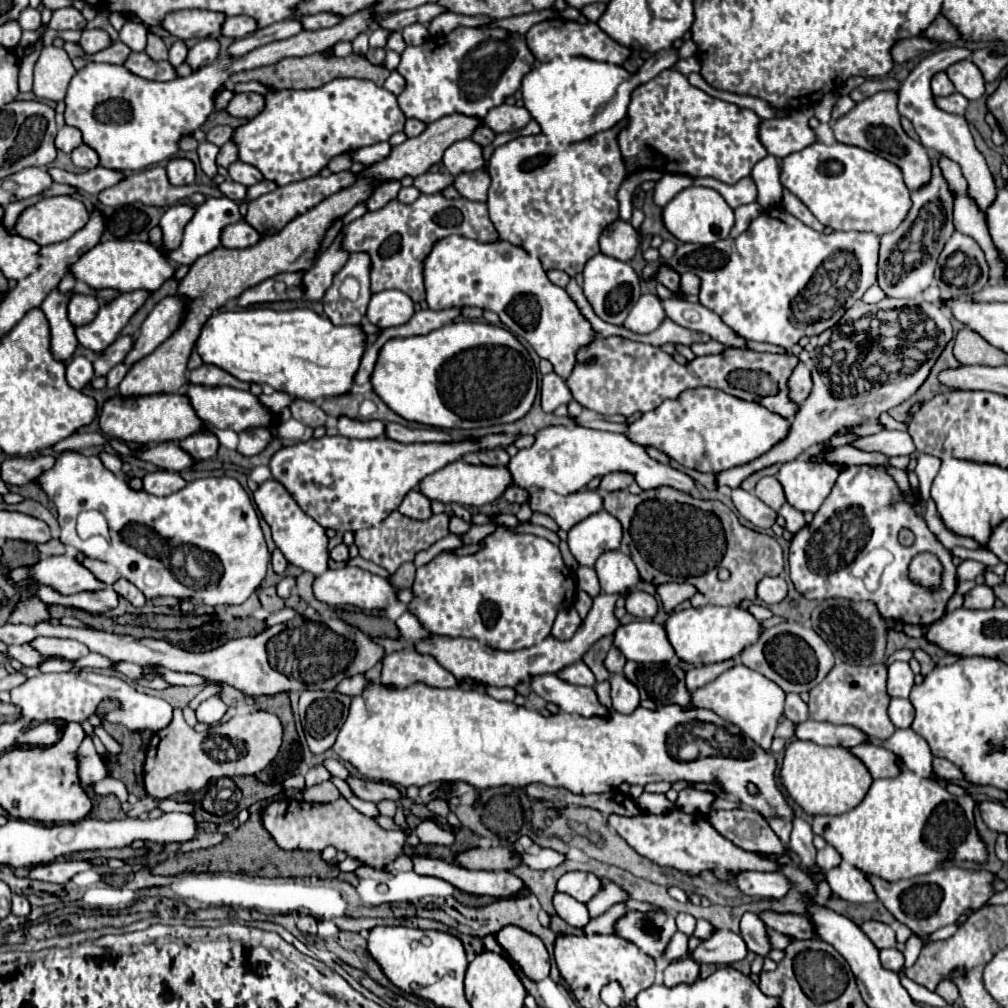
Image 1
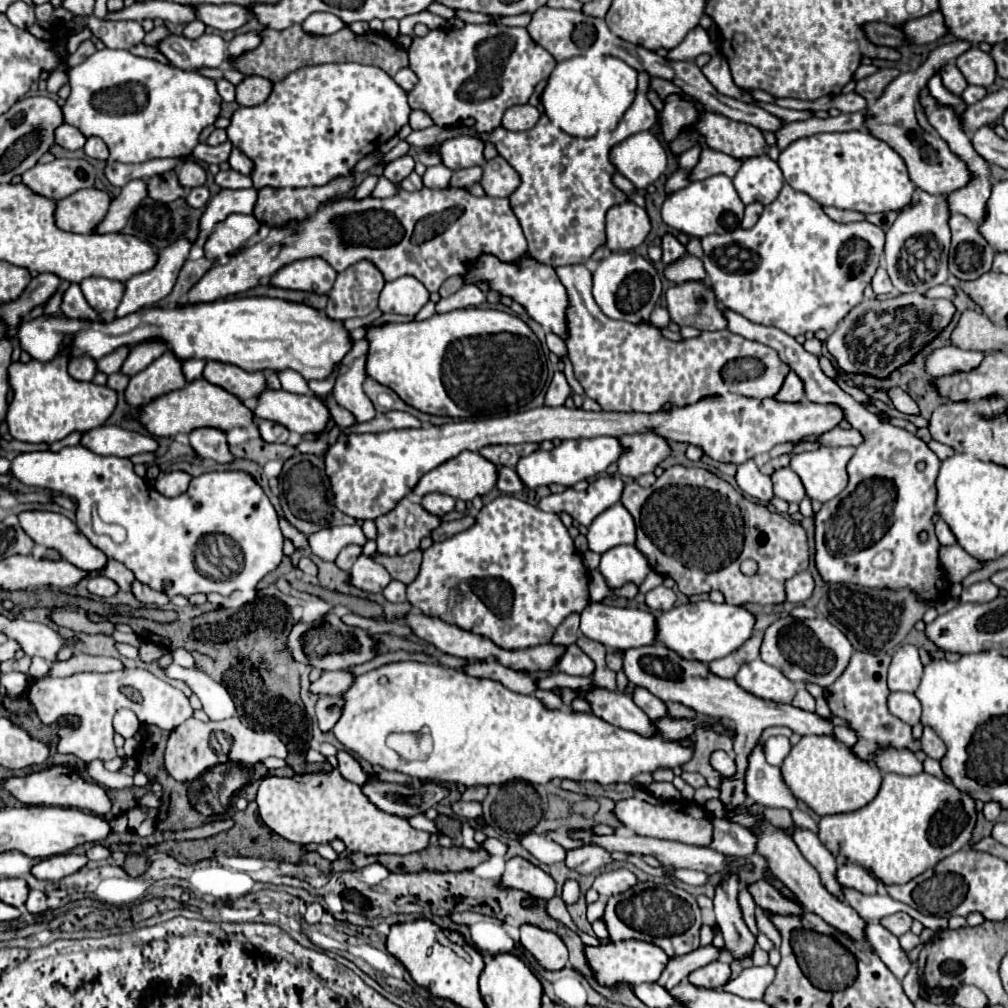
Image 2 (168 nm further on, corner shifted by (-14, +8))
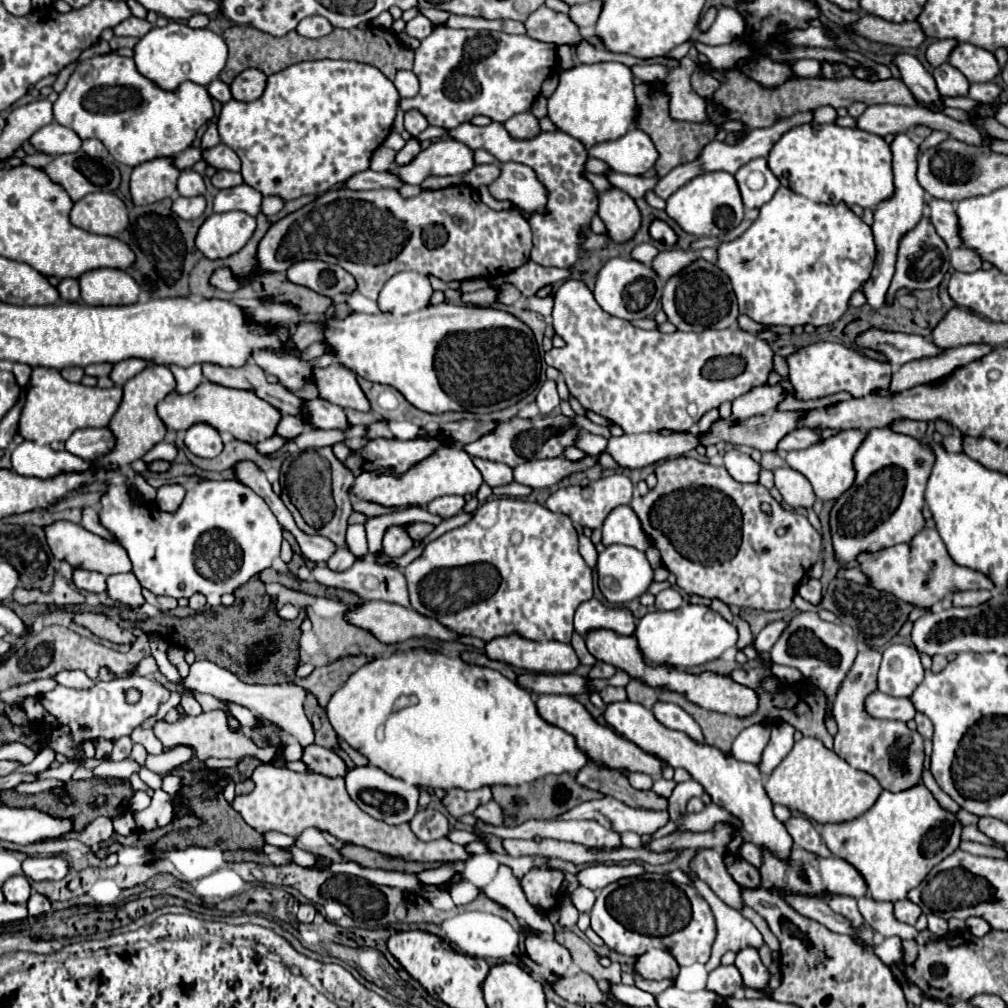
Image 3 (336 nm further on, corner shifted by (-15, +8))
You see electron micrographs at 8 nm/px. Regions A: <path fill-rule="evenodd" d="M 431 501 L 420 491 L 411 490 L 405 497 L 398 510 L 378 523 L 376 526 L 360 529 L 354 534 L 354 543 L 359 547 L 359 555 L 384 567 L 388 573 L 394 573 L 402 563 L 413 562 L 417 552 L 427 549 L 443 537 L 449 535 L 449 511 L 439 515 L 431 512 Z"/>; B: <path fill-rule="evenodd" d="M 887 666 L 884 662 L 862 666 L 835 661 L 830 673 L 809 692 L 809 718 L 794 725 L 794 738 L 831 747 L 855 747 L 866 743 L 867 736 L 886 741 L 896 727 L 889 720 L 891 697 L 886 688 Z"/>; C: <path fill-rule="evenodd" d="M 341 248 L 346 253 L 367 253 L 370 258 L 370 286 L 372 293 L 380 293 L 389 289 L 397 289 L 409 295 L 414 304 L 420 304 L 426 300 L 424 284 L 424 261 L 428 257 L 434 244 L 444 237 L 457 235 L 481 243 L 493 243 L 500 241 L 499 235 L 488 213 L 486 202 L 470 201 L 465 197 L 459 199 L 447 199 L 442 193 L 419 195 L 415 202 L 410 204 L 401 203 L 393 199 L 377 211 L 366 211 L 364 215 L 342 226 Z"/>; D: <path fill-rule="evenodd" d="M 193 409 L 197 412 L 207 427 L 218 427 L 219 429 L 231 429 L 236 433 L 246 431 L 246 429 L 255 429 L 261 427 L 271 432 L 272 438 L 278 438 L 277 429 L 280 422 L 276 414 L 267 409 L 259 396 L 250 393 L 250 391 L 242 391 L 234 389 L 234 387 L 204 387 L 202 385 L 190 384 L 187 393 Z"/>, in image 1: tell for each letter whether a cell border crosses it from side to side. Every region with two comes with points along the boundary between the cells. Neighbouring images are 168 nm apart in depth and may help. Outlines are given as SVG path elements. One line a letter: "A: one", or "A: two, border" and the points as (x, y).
A: two, border (398, 510), (410, 518), (419, 520), (433, 515)
B: two, border (809, 718), (834, 724), (850, 724), (859, 728), (866, 736)
C: one
D: one

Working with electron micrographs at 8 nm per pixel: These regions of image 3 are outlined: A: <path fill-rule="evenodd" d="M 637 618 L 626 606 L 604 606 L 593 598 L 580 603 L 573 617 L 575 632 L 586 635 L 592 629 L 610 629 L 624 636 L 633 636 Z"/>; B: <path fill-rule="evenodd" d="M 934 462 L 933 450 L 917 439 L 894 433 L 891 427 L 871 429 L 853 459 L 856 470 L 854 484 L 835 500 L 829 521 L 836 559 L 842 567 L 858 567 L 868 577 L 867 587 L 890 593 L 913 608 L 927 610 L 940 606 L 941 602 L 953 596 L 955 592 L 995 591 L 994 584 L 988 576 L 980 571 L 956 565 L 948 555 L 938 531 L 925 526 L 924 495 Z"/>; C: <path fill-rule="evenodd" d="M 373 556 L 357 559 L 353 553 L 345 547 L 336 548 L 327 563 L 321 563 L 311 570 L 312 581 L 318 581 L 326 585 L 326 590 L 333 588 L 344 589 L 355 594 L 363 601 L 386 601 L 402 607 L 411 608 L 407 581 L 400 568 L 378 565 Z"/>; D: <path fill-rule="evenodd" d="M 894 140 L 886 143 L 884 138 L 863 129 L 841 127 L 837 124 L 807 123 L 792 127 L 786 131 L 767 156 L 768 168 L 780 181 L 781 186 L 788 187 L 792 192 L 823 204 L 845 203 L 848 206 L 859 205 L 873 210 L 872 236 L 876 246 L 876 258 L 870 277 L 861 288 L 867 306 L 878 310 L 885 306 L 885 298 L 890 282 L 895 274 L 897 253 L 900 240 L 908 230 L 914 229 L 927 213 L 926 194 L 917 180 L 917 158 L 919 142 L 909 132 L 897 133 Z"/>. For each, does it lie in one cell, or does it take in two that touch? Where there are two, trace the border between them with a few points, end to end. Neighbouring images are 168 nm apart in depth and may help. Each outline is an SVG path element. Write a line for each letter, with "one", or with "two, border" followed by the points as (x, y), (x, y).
A: one
B: two, border (925, 526), (905, 542), (882, 547), (877, 551), (861, 551), (855, 557), (857, 566)
C: two, border (357, 559), (348, 568), (340, 571), (331, 570), (326, 563)
D: two, border (889, 145), (893, 190), (873, 210)

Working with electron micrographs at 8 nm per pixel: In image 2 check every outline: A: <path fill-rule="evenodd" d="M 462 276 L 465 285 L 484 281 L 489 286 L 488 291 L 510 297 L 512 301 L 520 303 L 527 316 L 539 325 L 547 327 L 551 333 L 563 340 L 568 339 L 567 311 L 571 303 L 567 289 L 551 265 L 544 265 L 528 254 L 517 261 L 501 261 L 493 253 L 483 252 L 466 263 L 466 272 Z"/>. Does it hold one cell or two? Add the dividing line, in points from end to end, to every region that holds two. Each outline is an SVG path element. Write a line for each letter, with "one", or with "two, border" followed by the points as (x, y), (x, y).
A: one

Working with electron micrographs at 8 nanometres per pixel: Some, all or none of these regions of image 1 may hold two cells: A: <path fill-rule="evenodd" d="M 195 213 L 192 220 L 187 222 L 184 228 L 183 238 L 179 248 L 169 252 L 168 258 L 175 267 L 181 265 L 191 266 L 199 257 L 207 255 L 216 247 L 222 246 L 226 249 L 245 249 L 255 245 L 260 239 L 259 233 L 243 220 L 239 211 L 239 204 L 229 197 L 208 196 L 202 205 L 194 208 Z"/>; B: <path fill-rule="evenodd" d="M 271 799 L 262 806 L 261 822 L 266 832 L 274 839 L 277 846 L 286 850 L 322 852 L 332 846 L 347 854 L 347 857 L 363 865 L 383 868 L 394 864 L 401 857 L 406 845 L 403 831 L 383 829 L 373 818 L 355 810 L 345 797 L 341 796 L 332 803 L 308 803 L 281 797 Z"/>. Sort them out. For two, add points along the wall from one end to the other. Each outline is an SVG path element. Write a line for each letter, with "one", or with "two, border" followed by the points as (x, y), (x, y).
A: two, border (242, 220), (229, 223), (220, 232), (220, 245)
B: one

